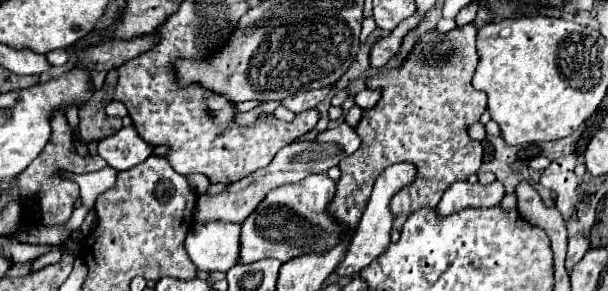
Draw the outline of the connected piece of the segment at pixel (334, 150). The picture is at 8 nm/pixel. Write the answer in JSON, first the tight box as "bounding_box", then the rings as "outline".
{"bounding_box":[194,122,360,222],"outline":[[[342,122],[340,126],[326,130],[324,134],[320,134],[316,140],[312,142],[296,142],[296,144],[288,144],[284,146],[274,160],[270,162],[270,166],[262,168],[256,174],[250,174],[238,182],[232,184],[232,190],[220,192],[220,194],[200,194],[198,202],[196,202],[196,212],[194,218],[196,222],[212,222],[212,220],[224,220],[224,222],[244,222],[248,218],[248,214],[252,214],[252,210],[262,202],[262,198],[276,186],[288,184],[288,182],[298,182],[310,174],[320,174],[322,170],[326,172],[328,168],[336,166],[342,158],[350,156],[352,152],[356,152],[360,146],[358,134],[352,126],[348,126],[346,122]]]}

